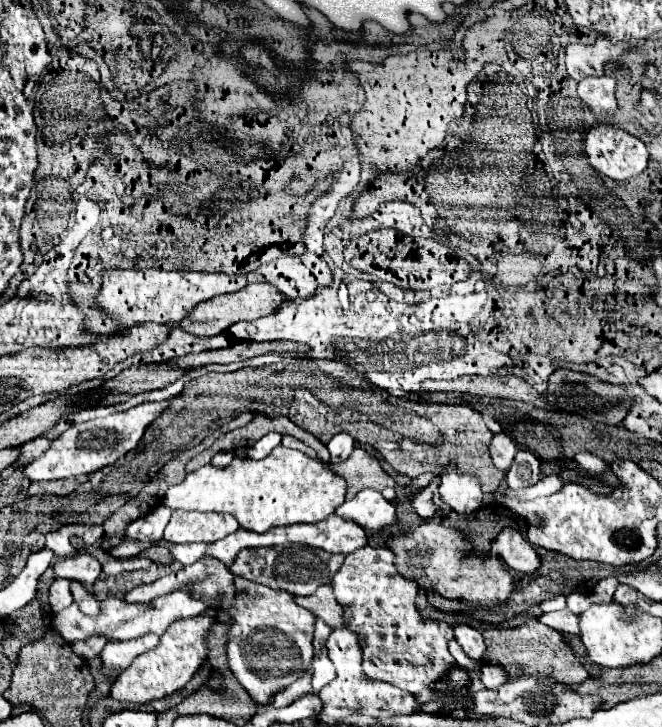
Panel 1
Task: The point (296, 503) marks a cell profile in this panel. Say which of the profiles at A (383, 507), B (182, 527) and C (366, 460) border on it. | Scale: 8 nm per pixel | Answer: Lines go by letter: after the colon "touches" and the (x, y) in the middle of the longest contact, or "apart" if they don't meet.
A: touches (339, 505)
B: touches (211, 511)
C: touches (339, 477)

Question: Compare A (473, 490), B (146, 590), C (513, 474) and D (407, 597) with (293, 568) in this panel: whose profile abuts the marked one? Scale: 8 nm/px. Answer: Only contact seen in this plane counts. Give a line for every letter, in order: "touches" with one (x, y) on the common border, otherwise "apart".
A: apart
B: touches (259, 583)
C: apart
D: touches (338, 569)

